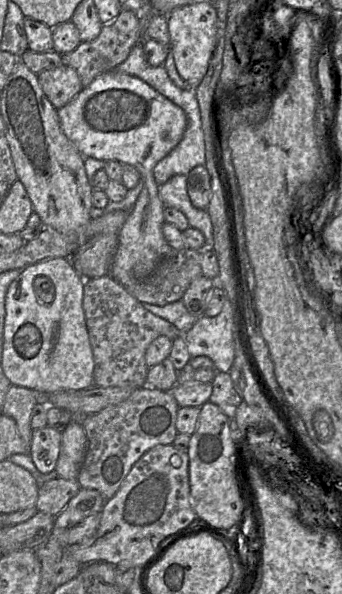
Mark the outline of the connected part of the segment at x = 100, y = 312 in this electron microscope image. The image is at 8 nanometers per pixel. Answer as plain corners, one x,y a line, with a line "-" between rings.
109,274
96,278
84,279
83,310
93,351
94,385
98,387
130,387
137,389
146,385
148,366
145,352
149,344
159,336
174,339
183,335
175,325
154,315
132,296
119,282

